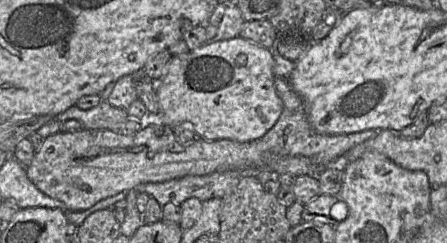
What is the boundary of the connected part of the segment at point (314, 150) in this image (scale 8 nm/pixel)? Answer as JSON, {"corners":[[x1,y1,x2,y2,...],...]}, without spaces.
{"corners":[[273,50,274,83,283,102,283,111,275,125,257,141,257,149,277,156,304,156,318,166,335,166,335,161,356,145,376,136,377,131,368,129,355,133,327,135,317,132,310,124,304,102,291,85,290,77,296,63]]}

